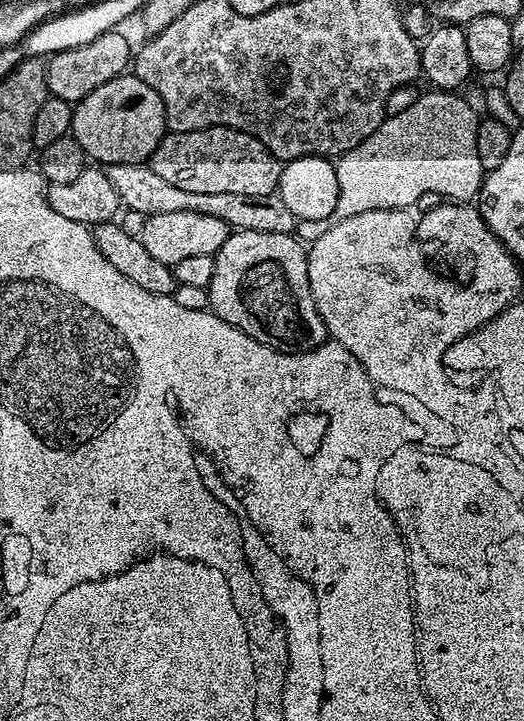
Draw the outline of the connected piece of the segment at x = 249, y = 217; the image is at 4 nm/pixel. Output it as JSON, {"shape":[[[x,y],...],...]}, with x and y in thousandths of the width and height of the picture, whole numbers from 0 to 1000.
{"shape":[[[281,226],[210,227],[198,233],[202,247],[210,247],[218,264],[225,268],[231,284],[239,290],[261,294],[267,302],[294,297],[328,297],[332,291],[370,291],[378,297],[401,297],[424,302],[437,318],[500,319],[531,325],[557,325],[569,309],[565,300],[553,297],[546,280],[531,269],[515,272],[471,272],[469,269],[370,269],[363,264],[345,264],[326,252],[315,252]]]}

